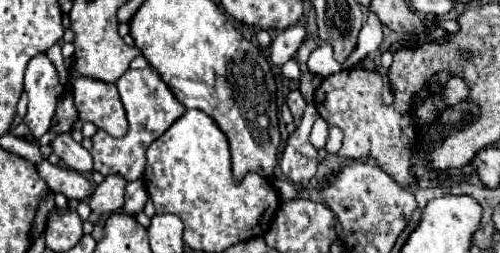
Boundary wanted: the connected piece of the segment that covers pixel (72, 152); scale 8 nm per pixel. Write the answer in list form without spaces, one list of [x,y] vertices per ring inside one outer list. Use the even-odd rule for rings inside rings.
[[[59,134],[51,142],[53,154],[57,154],[69,168],[77,172],[91,172],[93,170],[93,160],[91,154],[71,138],[71,134]]]

